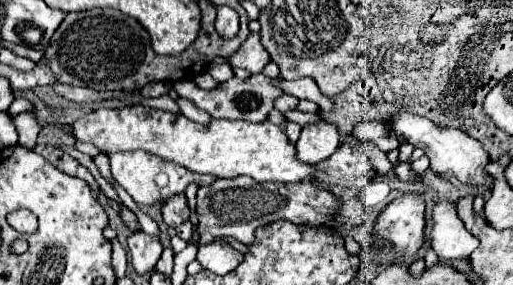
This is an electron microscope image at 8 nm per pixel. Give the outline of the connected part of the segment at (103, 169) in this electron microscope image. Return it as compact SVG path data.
M100 153L100 155L96 155L92 161L94 161L96 169L100 171L100 175L102 175L108 183L114 185L114 177L112 177L112 173L110 173L110 169L108 169L108 155L106 155L106 153Z

